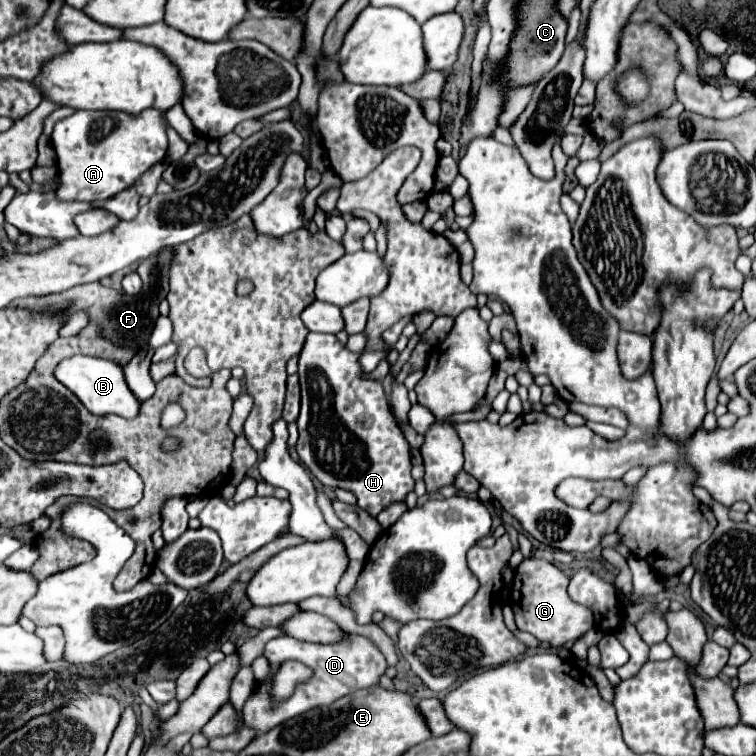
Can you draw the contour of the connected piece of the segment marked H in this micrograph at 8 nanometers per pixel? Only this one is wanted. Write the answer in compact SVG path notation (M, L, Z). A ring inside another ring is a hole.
M310 333L306 337L304 349L298 357L298 375L302 387L302 409L298 417L298 455L302 463L312 471L312 475L324 487L342 487L358 497L358 505L372 515L378 515L386 505L394 501L404 501L406 493L414 489L414 479L410 475L410 447L396 427L392 409L384 397L382 383L360 379L360 365L356 353L348 351L336 335Z

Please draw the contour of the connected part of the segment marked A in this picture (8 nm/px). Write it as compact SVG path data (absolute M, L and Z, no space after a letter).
M152 109L142 111L140 115L124 115L122 111L76 111L74 115L70 115L70 117L62 119L62 121L58 121L58 123L54 125L54 133L52 133L50 139L52 139L52 147L54 147L54 151L56 151L56 157L58 157L58 179L60 179L60 185L58 185L58 189L56 189L56 197L58 197L60 201L90 201L90 203L92 203L92 201L106 201L106 199L118 195L120 191L132 187L134 181L136 181L146 169L150 169L152 165L156 165L158 161L162 161L162 159L166 157L166 147L168 147L166 121L164 121L164 117L162 117L158 111L152 111Z

